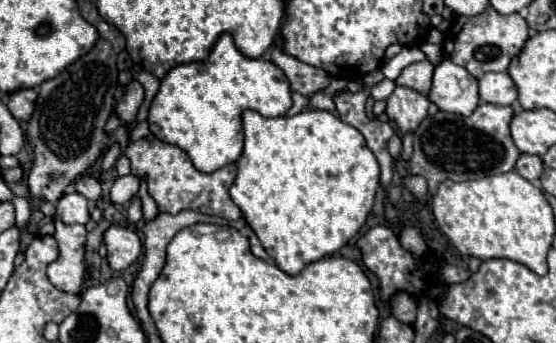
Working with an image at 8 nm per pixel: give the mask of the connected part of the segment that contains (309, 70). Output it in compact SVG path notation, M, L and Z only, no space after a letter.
M279 37L271 49L271 61L285 73L291 89L301 95L311 95L331 83L329 73L323 73L323 69L315 69L313 65L295 61L295 57L287 57L287 53L279 53Z

